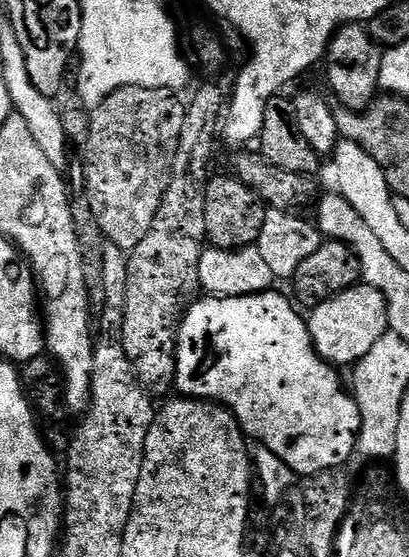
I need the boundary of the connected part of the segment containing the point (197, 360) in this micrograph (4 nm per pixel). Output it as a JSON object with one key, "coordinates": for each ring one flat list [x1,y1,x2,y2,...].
{"coordinates":[[270,289,259,295,246,295,240,299,222,299,220,297,205,297,205,300,202,303,197,303,193,308,188,311,187,314,180,320,179,330,177,332,177,374,175,376,175,387,176,390,181,390,183,394,182,396,188,397,193,401,208,401,213,405,220,405,226,409,228,409,233,418,237,420,238,423,241,424,241,430,245,432,246,436,258,439,260,446,264,448,266,451,270,451,275,455,275,457,282,460,286,467,289,467,293,472,294,476,301,477,301,475,321,475,324,471,329,471,332,467,341,467,345,462,348,461,352,455,356,456,358,454,357,450,357,441,361,438,361,410,359,409,359,405,357,404,356,398,348,390,345,391,341,388,341,379,336,375,334,368,330,366,330,364,326,363,324,359,321,358,320,355,317,354,316,349,313,348,313,342,311,341,311,333,309,332,308,322,303,318,303,315,300,315,299,312,296,311,295,308,292,307,291,304,288,303,287,300,284,299,281,295,276,295,276,290]]}

